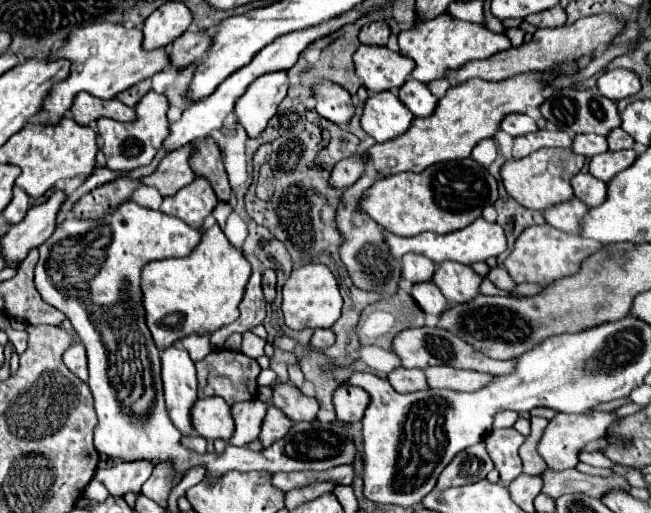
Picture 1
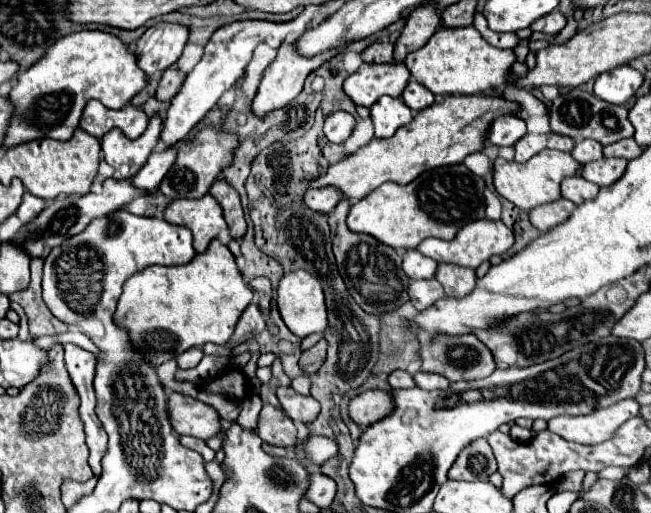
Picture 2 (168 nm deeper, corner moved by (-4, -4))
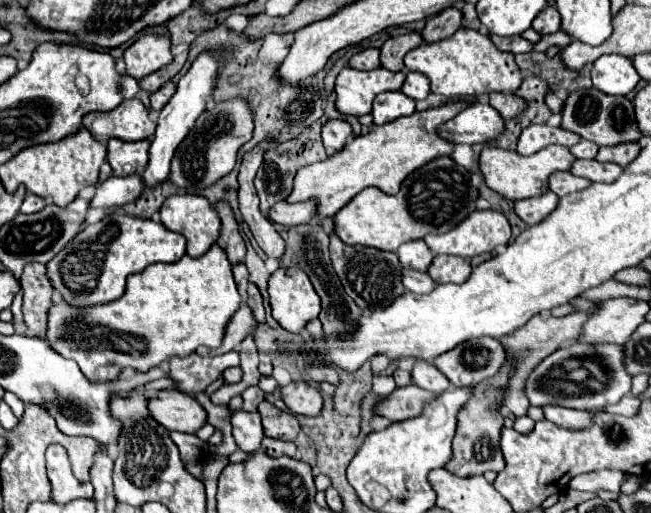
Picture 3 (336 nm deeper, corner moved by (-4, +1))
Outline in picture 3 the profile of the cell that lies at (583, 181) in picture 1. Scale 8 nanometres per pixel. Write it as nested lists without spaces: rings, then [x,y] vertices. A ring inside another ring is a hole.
[[[553,172],[549,178],[549,190],[555,192],[559,198],[571,192],[579,192],[585,190],[587,186],[591,186],[589,180],[581,178],[581,176],[573,176],[569,172]]]

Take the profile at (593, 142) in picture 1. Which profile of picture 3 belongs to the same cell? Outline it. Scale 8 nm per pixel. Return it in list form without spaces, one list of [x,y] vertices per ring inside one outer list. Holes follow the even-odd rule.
[[[579,140],[575,146],[571,146],[571,154],[575,158],[595,158],[599,146],[589,142],[589,140]]]

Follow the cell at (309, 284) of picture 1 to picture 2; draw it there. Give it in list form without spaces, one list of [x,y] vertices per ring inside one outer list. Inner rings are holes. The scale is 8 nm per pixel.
[[[291,271],[285,273],[277,287],[277,309],[281,313],[281,319],[289,327],[289,331],[297,337],[307,337],[311,333],[323,333],[327,329],[327,309],[325,309],[325,297],[321,283],[305,273],[305,271]]]

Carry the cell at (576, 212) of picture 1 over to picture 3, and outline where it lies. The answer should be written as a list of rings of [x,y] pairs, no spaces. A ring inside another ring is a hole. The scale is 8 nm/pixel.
[[[545,192],[541,196],[515,202],[515,214],[523,222],[533,226],[533,224],[539,224],[541,220],[545,220],[557,208],[557,204],[559,204],[559,196],[553,192]]]

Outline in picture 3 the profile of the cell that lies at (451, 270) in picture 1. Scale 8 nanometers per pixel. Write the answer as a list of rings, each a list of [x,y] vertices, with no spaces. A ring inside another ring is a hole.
[[[435,256],[435,260],[429,266],[429,276],[437,284],[463,284],[467,276],[471,274],[471,266],[465,258],[457,256]]]

